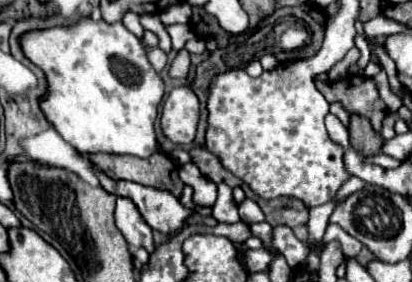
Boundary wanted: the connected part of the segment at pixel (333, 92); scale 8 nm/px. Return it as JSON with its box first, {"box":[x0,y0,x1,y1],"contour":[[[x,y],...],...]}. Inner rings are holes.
{"box":[315,77,387,131],"contour":[[[347,77],[335,83],[315,81],[315,87],[329,103],[339,101],[347,113],[367,117],[373,123],[373,129],[381,131],[383,115],[387,115],[387,105],[383,103],[373,79]]]}

